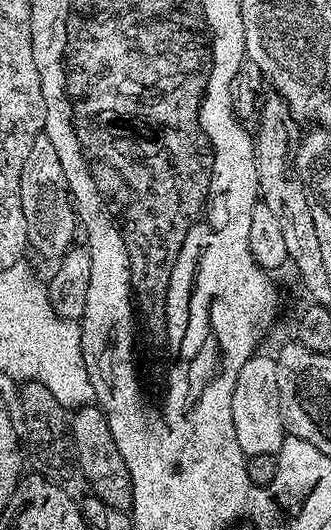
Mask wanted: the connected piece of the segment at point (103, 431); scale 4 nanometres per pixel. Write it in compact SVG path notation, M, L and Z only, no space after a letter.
M98 405L76 407L70 416L70 421L71 440L79 458L79 468L85 473L88 488L93 492L94 498L100 499L105 505L118 511L130 512L133 485L129 469L125 469L125 461L113 441L113 433L109 433L109 421L102 407Z

